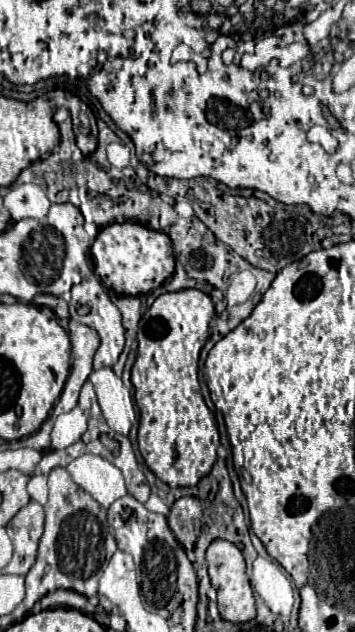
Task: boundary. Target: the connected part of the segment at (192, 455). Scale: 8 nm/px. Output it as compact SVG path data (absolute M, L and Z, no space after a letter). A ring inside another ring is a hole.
M197 288L167 292L161 294L141 316L137 330L139 348L137 360L131 368L131 382L135 386L135 404L139 408L139 452L149 470L171 488L195 486L205 474L209 474L217 458L219 446L217 422L199 392L197 380L199 352L209 338L209 322L213 314L215 314L213 300Z

